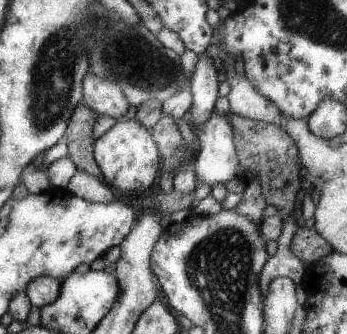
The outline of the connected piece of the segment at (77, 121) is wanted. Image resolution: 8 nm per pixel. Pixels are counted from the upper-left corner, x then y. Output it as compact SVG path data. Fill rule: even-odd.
M81 102L81 105L73 111L65 137L69 144L69 158L75 163L77 169L85 169L87 173L95 175L97 179L109 186L95 157L96 139L93 137L93 127L97 123L97 117L99 117L97 111L89 109Z

